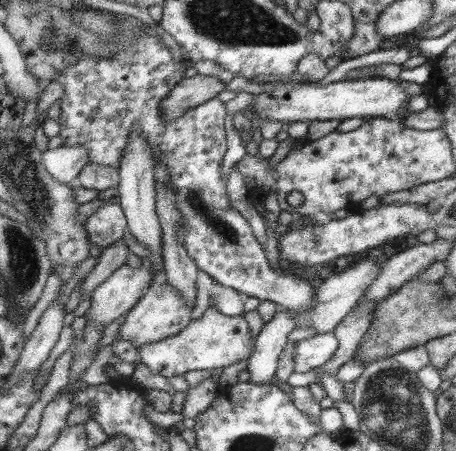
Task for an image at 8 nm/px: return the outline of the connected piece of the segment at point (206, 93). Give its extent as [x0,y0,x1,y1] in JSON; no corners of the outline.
[160,75,226,122]

